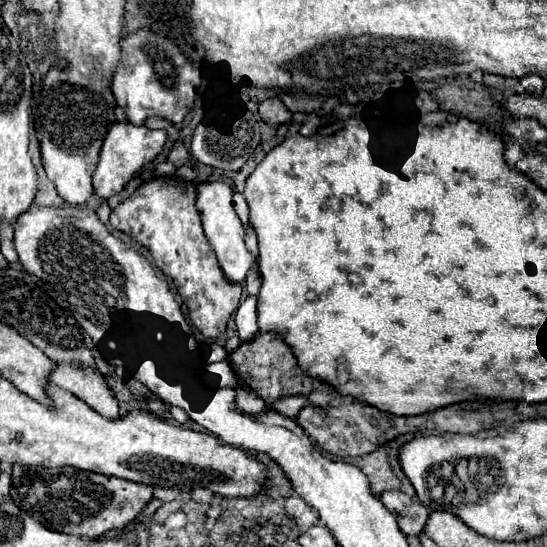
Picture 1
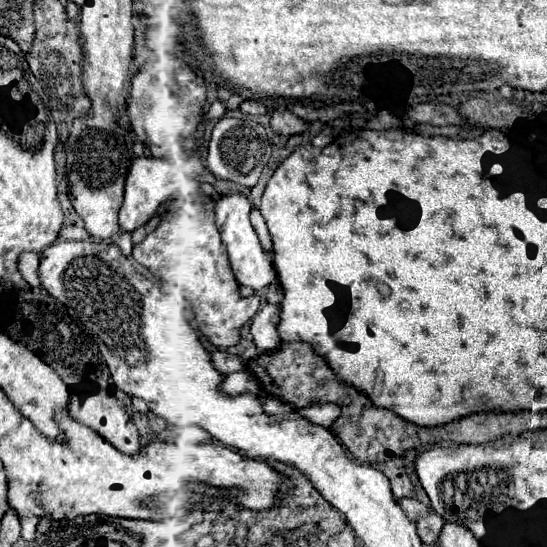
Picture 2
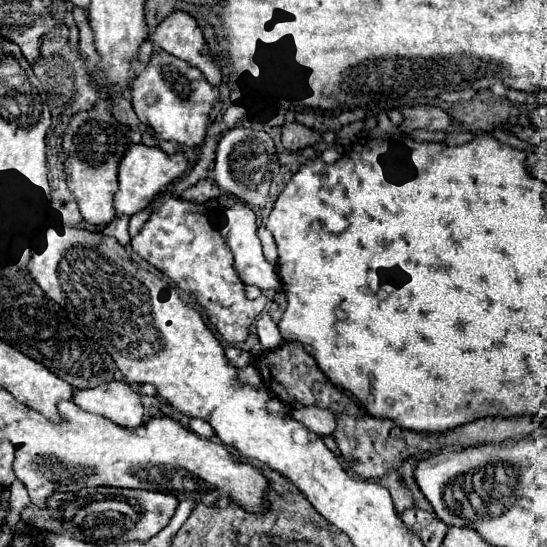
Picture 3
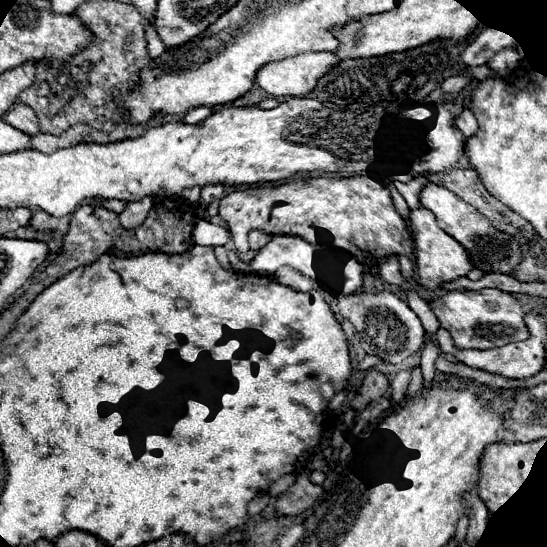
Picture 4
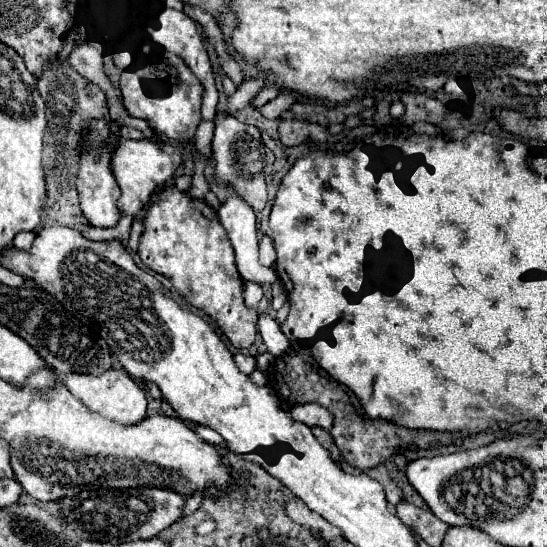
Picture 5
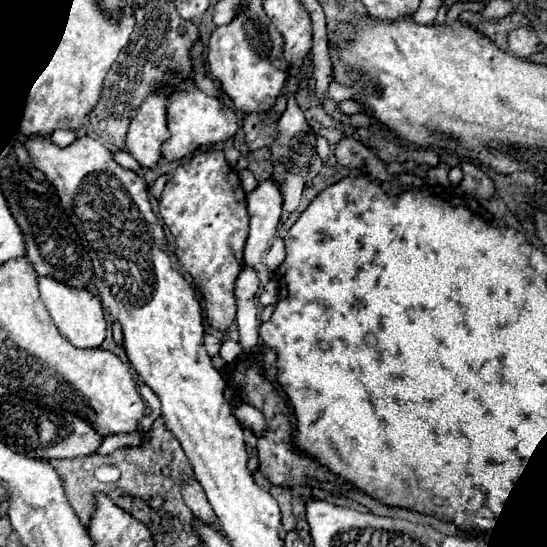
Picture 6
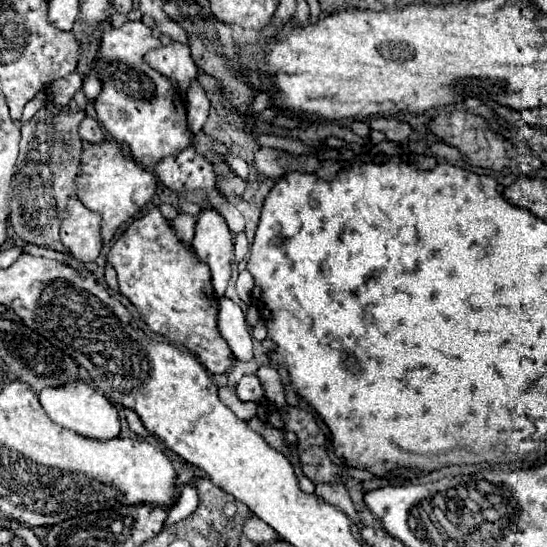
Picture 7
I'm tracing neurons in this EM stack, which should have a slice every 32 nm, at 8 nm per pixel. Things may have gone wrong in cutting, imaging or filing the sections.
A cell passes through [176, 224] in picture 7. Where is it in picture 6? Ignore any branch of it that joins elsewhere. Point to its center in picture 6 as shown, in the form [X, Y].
[249, 182]

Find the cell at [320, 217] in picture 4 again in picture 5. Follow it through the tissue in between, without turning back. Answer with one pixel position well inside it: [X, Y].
[182, 238]

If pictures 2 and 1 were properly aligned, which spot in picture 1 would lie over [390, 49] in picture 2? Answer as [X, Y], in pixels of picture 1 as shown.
[365, 33]

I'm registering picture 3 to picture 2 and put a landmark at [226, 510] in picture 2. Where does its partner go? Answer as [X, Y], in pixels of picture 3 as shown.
[220, 508]

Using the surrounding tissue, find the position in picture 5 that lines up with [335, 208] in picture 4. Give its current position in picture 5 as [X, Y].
[194, 257]

